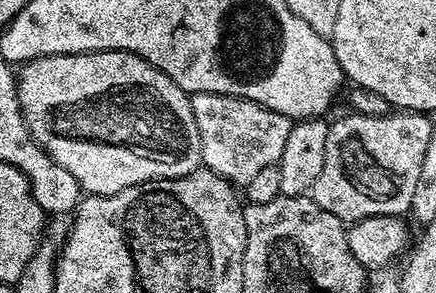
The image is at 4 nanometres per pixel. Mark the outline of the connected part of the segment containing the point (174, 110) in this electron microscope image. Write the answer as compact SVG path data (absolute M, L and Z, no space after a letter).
M106 49L100 53L49 55L35 57L20 69L19 109L33 139L77 179L84 194L113 195L146 181L184 177L203 165L201 135L197 135L189 94L136 53Z

